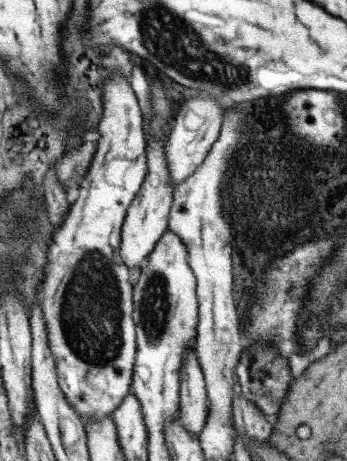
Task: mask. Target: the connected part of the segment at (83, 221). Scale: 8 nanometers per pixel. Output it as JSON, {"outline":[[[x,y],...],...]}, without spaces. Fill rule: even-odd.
{"outline":[[[114,69],[108,78],[104,81],[104,110],[102,110],[102,116],[100,116],[100,122],[98,122],[98,133],[100,138],[96,142],[96,150],[94,150],[94,158],[86,171],[86,175],[81,179],[80,197],[76,199],[76,203],[71,205],[67,217],[65,218],[62,227],[54,233],[52,243],[47,250],[47,261],[44,265],[44,301],[42,301],[42,310],[46,321],[46,328],[48,328],[48,344],[50,344],[50,350],[52,350],[52,356],[56,358],[58,384],[60,384],[60,390],[64,392],[64,396],[68,398],[68,402],[72,404],[72,408],[78,412],[84,427],[88,420],[100,420],[104,418],[106,414],[112,415],[114,410],[120,406],[120,403],[124,398],[131,393],[131,380],[133,378],[133,365],[135,362],[135,354],[137,352],[136,342],[136,327],[132,315],[134,313],[134,300],[132,298],[133,286],[130,283],[130,271],[128,266],[124,264],[122,256],[120,256],[121,250],[121,231],[126,217],[128,207],[132,204],[136,195],[140,192],[141,186],[144,182],[146,172],[148,172],[148,159],[146,159],[146,139],[144,138],[144,131],[142,130],[142,123],[144,123],[144,117],[142,117],[142,109],[138,104],[136,93],[130,86],[130,80],[124,77],[124,74]]]}

